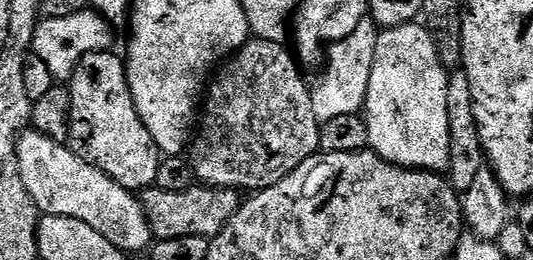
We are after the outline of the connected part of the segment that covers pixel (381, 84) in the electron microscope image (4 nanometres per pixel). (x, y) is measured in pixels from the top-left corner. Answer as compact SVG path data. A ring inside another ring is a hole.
M413 21L381 30L374 49L374 69L370 69L370 89L362 108L362 116L369 129L368 147L386 162L399 167L447 172L450 165L450 113L446 109L448 76L427 27Z

